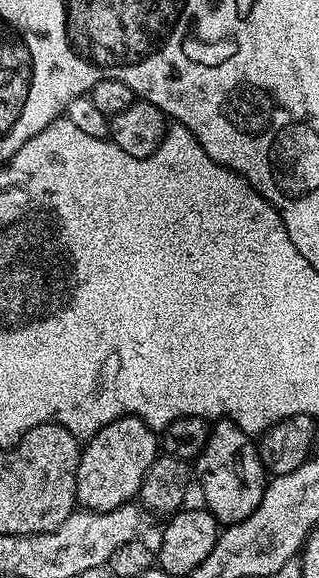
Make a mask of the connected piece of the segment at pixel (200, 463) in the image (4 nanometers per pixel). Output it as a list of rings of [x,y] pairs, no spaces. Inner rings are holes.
[[[224,417],[216,420],[195,460],[195,483],[201,486],[204,506],[216,517],[218,524],[238,523],[248,517],[259,505],[266,482],[267,472],[257,455],[257,443],[231,420]]]

